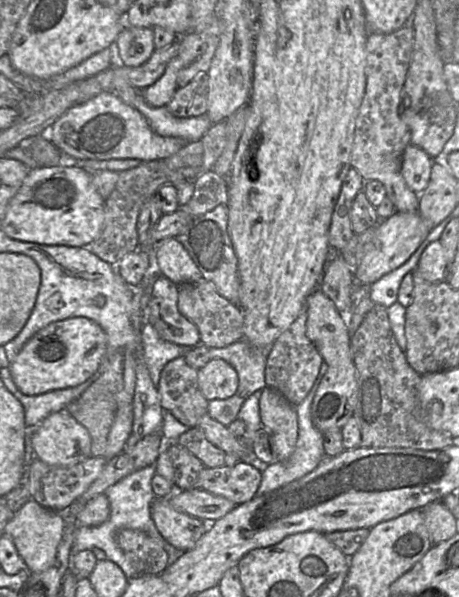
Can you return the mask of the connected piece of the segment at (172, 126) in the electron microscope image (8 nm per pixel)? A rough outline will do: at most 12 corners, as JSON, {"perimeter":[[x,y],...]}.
{"perimeter":[[141,92],[134,107],[158,135],[200,140],[213,125],[206,113],[178,118]]}

